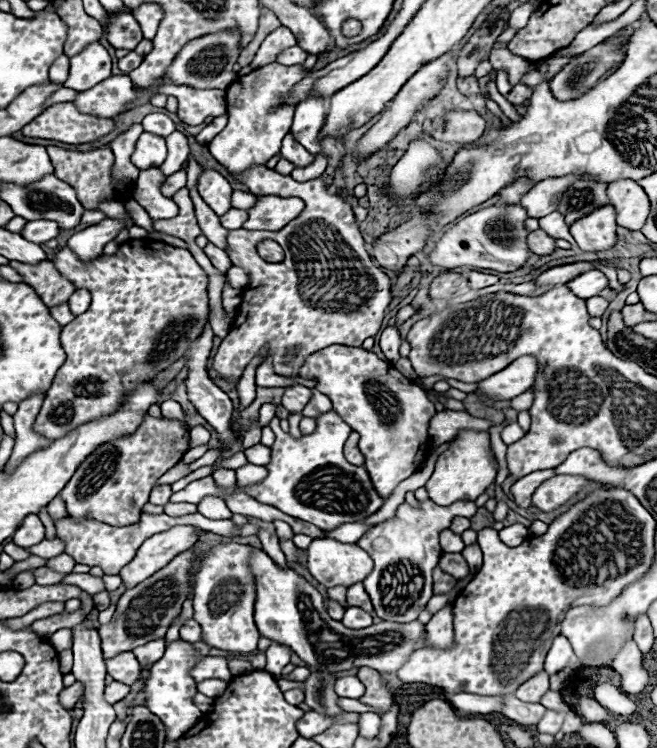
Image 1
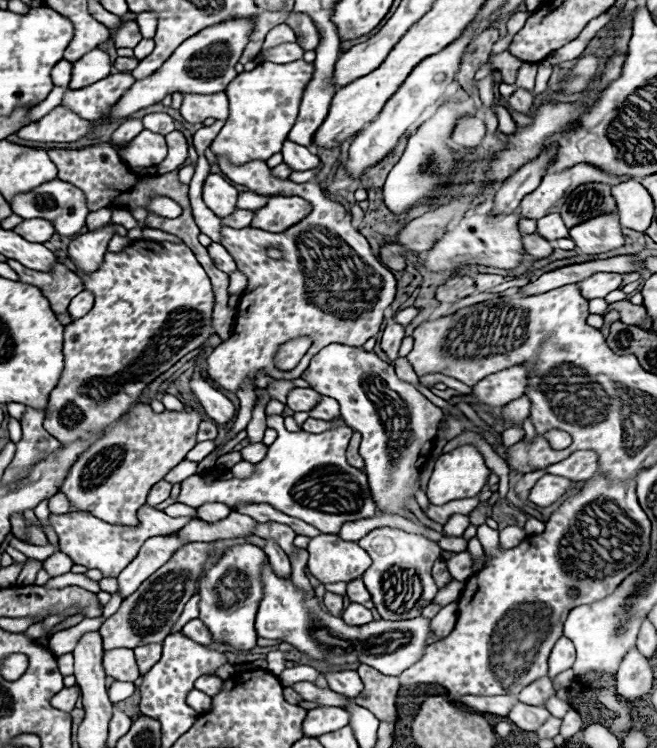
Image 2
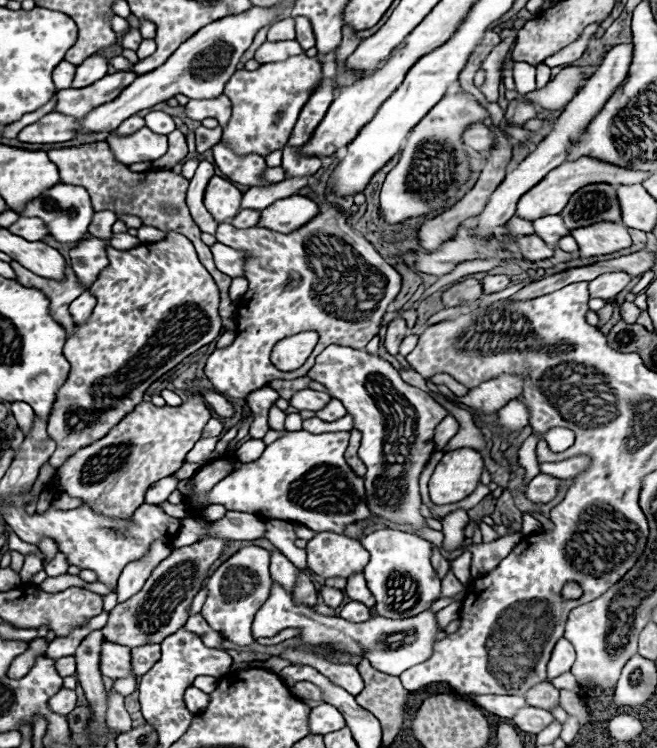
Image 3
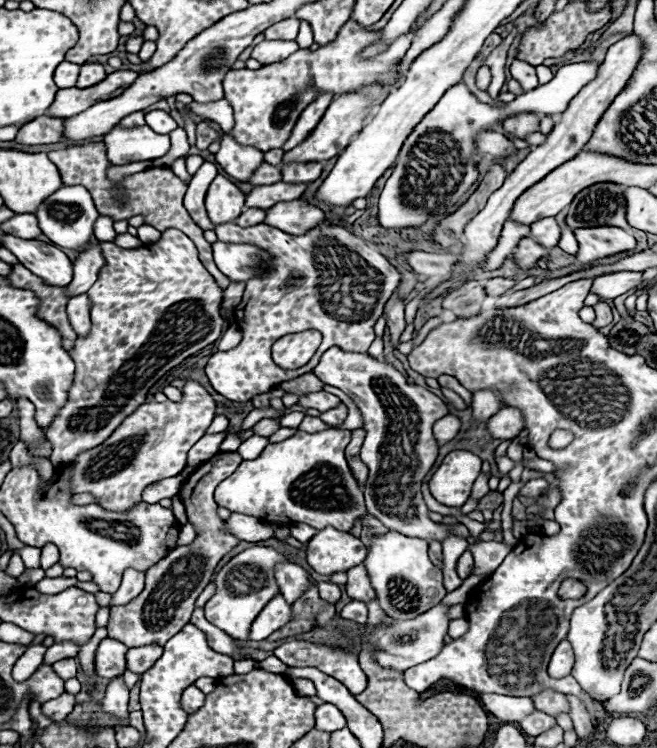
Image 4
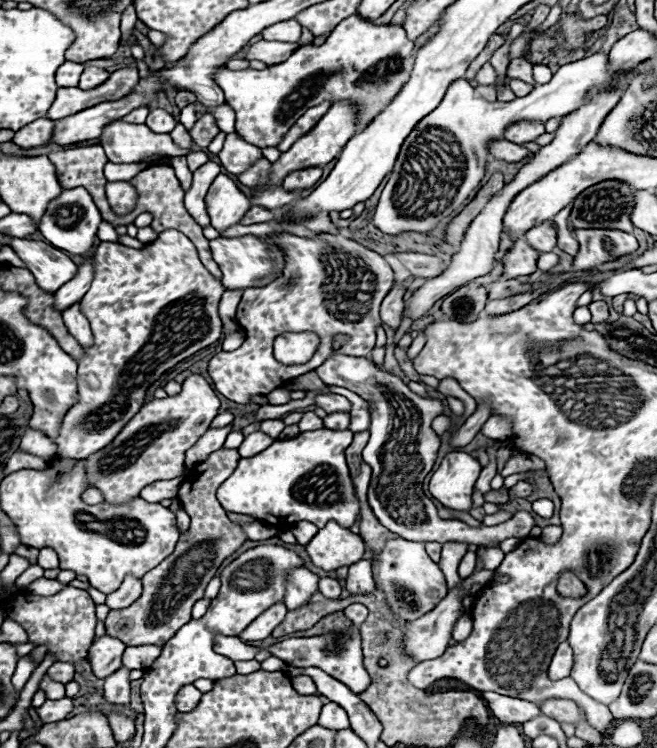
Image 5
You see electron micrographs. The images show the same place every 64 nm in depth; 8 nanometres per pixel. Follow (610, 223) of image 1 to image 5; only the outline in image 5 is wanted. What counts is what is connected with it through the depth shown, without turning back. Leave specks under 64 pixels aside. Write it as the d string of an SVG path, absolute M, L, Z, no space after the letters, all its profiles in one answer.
M574 230L580 250L574 256L574 270L594 268L608 260L632 254L638 248L638 240L622 230Z

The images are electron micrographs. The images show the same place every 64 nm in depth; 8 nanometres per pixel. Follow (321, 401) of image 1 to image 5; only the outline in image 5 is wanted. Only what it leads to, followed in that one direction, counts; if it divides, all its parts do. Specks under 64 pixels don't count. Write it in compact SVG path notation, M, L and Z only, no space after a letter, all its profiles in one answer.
M338 412L338 414L328 414L324 418L324 426L330 430L346 430L350 424L350 414L348 412Z

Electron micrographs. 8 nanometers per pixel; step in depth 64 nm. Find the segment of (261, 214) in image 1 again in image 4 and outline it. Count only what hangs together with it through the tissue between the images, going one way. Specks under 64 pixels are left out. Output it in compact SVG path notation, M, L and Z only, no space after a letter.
M308 200L294 202L278 202L270 210L266 210L266 224L274 226L286 234L304 234L306 230L318 226L326 214Z

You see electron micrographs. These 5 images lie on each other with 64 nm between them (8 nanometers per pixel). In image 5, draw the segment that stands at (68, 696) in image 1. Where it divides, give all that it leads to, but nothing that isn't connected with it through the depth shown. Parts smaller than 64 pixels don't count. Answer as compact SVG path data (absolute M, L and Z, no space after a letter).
M64 696L60 700L46 700L38 710L38 716L44 724L48 722L60 722L72 712L72 698Z

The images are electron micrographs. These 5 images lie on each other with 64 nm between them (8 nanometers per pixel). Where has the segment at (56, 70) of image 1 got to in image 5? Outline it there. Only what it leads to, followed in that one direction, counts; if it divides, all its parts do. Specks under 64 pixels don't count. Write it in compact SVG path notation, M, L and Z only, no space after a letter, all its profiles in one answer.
M64 62L58 72L56 72L56 84L62 86L62 88L70 88L70 86L78 86L78 80L80 80L80 74L82 74L84 66L78 64L78 62Z

